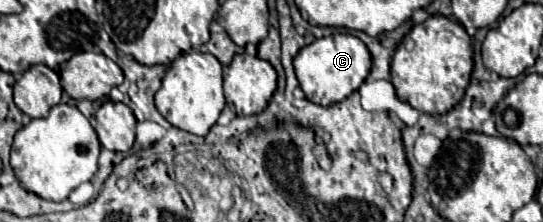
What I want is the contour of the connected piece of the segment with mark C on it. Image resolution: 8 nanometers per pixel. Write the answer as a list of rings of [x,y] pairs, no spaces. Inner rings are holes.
[[[337,32],[333,36],[319,38],[309,46],[301,48],[293,60],[293,66],[299,86],[305,92],[307,100],[321,106],[329,106],[335,102],[343,102],[343,98],[347,98],[363,84],[371,70],[371,54],[359,38]]]

